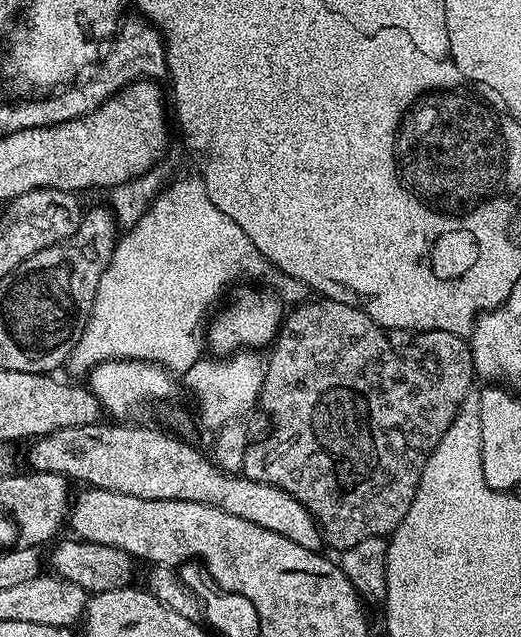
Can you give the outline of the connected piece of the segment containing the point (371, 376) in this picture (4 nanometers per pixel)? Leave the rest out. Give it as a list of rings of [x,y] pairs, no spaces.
[[[331,298],[314,301],[318,302],[300,303],[291,314],[289,311],[282,319],[282,328],[268,354],[264,386],[260,397],[261,408],[266,409],[270,413],[271,420],[274,421],[274,431],[259,442],[258,439],[251,441],[244,452],[240,470],[245,477],[278,486],[296,500],[300,500],[300,504],[304,504],[304,508],[308,508],[310,515],[317,521],[318,528],[322,532],[323,543],[327,547],[331,546],[335,552],[341,552],[360,544],[360,540],[386,538],[393,534],[400,520],[404,520],[410,502],[414,499],[416,488],[420,484],[424,464],[430,458],[430,453],[434,451],[436,444],[440,444],[444,432],[448,432],[448,424],[452,424],[460,404],[475,389],[476,375],[469,341],[461,334],[439,330],[421,332],[390,330],[387,326],[376,324],[376,320],[367,316],[359,306],[334,302]]]

